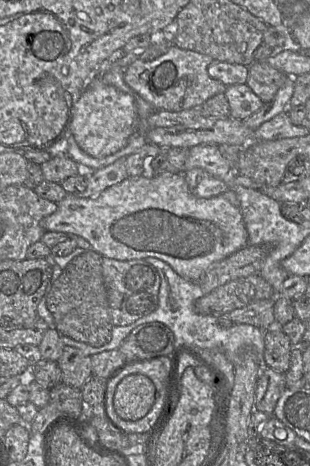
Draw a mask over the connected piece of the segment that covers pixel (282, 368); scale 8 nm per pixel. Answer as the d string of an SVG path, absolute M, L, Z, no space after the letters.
M276 326L265 331L263 359L265 366L285 374L290 366L291 350L294 346L281 327Z

